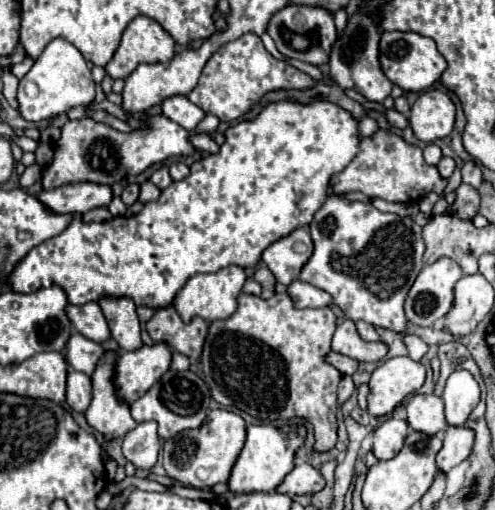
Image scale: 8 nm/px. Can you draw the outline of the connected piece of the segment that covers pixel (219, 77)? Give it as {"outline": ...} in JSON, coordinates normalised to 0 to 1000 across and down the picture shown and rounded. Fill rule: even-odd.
{"outline":[[[495,67],[471,82],[459,82],[451,86],[438,102],[430,102],[430,110],[418,118],[410,141],[406,141],[406,153],[398,161],[398,169],[386,176],[386,184],[378,188],[390,204],[398,204],[410,220],[426,220],[434,224],[442,235],[475,235],[483,227],[491,227],[515,200],[527,196],[527,188],[543,176],[588,176],[588,173],[628,173],[632,169],[632,157],[628,149],[604,141],[600,133],[568,122],[568,118],[556,118],[543,102],[535,102],[531,94],[531,82],[519,67]],[[523,98],[535,106],[535,114],[543,118],[543,137],[539,145],[531,149],[519,149],[511,145],[511,129],[507,129],[507,114],[511,114],[511,102]]]}

